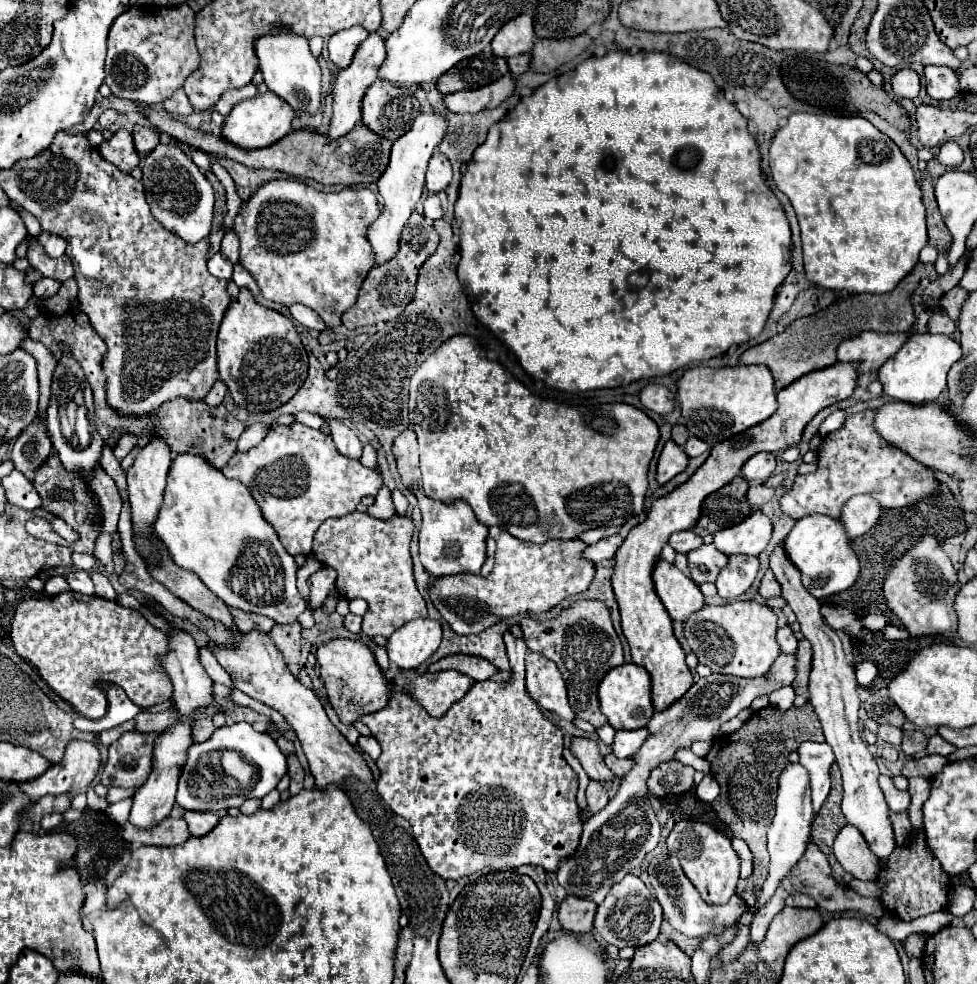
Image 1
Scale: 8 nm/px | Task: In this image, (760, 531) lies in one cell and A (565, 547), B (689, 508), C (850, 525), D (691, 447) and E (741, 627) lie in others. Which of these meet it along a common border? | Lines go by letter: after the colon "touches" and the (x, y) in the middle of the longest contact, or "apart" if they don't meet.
A: apart
B: apart
C: apart
D: apart
E: apart

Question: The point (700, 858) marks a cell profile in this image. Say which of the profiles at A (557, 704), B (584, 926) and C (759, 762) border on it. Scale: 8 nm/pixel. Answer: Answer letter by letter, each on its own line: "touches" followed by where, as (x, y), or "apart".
A: apart
B: apart
C: touches (736, 885)

